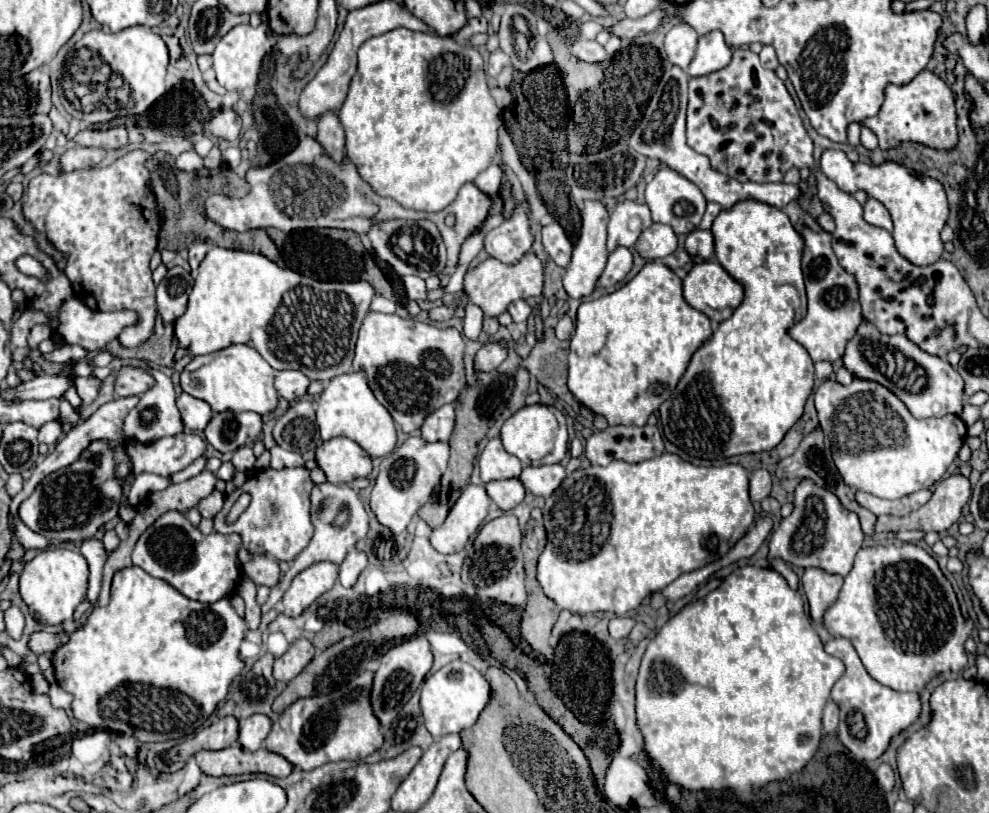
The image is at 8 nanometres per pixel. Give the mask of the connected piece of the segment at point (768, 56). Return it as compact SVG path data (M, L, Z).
M764 46L762 52L760 52L760 62L764 64L764 68L768 70L774 70L778 66L778 58L776 58L776 52L772 46Z

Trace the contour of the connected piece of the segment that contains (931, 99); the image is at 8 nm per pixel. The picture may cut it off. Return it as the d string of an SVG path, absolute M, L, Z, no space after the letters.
M922 70L906 86L888 86L880 112L868 122L860 122L860 126L870 128L876 134L880 150L896 148L902 142L916 142L934 150L952 150L958 144L952 90L930 70Z

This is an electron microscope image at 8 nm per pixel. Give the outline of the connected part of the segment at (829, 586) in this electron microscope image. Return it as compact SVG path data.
M806 568L802 576L802 586L810 604L810 614L814 620L822 620L824 610L836 602L842 588L842 576L824 572L822 568Z

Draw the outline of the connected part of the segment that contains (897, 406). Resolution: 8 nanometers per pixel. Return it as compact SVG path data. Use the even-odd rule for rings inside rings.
M854 378L850 386L826 380L814 394L822 432L832 450L832 460L848 486L878 498L902 498L938 482L966 440L960 416L914 418L908 408L884 386Z

